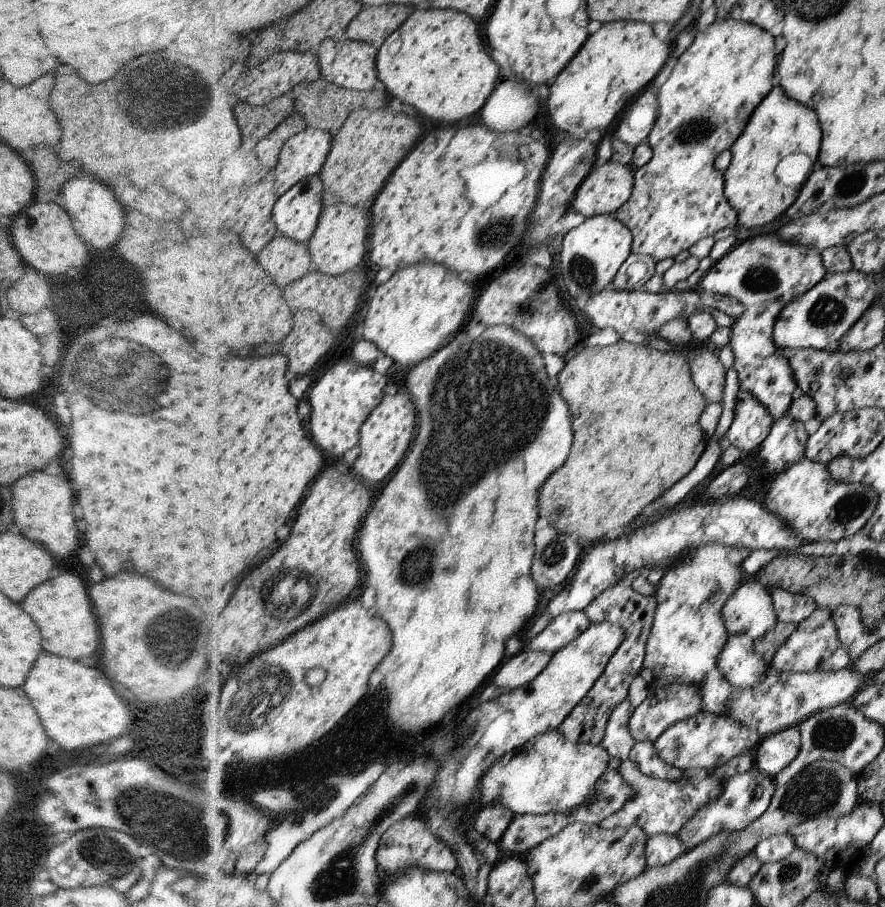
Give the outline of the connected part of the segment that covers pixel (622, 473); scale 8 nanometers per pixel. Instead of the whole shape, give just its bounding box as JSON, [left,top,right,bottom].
[542,339,708,546]

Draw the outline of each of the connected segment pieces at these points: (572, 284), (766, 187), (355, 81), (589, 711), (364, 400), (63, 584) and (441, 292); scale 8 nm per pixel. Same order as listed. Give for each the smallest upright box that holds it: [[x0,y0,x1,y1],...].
[[560,214,633,298],[725,86,822,228],[318,38,381,91],[558,582,657,745],[308,358,388,456],[21,573,101,661],[364,261,474,366]]

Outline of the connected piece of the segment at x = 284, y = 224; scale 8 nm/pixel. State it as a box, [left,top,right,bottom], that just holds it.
[272,175,325,244]

